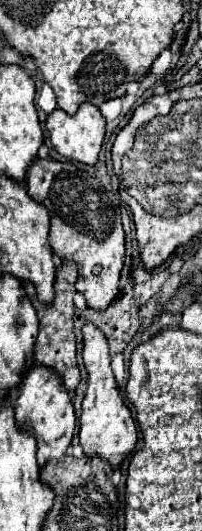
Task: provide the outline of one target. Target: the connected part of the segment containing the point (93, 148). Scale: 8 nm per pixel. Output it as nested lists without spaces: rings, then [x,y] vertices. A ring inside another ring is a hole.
[[[82,102],[76,114],[66,114],[62,108],[56,108],[54,112],[48,114],[46,118],[46,130],[50,134],[52,146],[58,154],[62,154],[64,158],[72,158],[84,164],[96,164],[98,160],[98,152],[102,148],[102,140],[104,140],[104,130],[106,130],[106,120],[100,114],[98,106],[90,104],[90,102]]]

